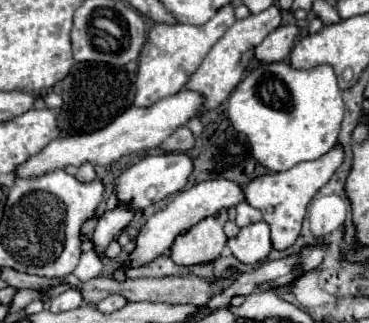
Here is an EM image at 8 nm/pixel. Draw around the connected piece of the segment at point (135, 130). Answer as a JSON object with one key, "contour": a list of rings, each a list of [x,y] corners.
{"contour":[[[180,91],[172,97],[160,99],[152,107],[140,107],[140,109],[130,107],[122,115],[118,115],[112,123],[108,123],[98,131],[92,131],[86,135],[66,135],[50,141],[42,151],[38,151],[26,163],[16,167],[16,177],[34,179],[34,175],[46,175],[46,171],[66,169],[68,165],[80,167],[82,163],[110,165],[114,161],[120,161],[126,155],[142,153],[158,147],[176,127],[186,125],[188,119],[200,115],[200,111],[202,111],[202,95],[194,91]]]}

